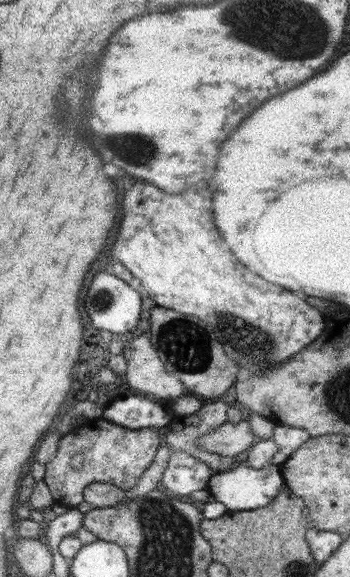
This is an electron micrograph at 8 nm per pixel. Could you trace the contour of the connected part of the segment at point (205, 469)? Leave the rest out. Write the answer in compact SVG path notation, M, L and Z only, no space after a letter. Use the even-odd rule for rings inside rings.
M171 451L169 463L165 465L161 489L179 496L189 496L195 490L207 489L214 475L213 469L183 451Z

